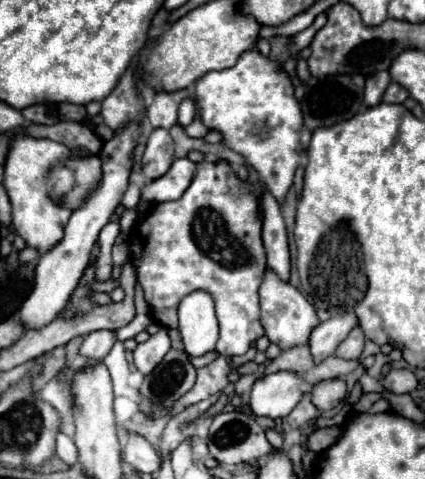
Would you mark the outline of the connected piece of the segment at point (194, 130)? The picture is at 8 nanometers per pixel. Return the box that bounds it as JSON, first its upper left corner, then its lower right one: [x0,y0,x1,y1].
[185,112,209,138]

